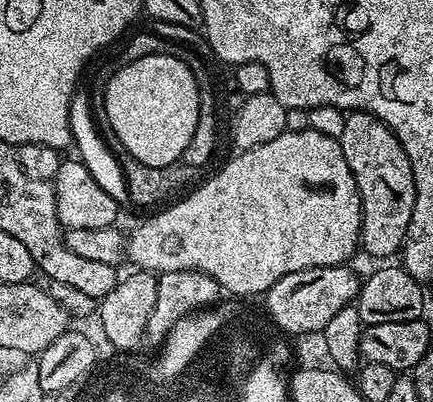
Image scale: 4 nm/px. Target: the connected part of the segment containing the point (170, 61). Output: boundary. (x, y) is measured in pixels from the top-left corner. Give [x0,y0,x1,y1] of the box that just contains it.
[104,54,198,168]

